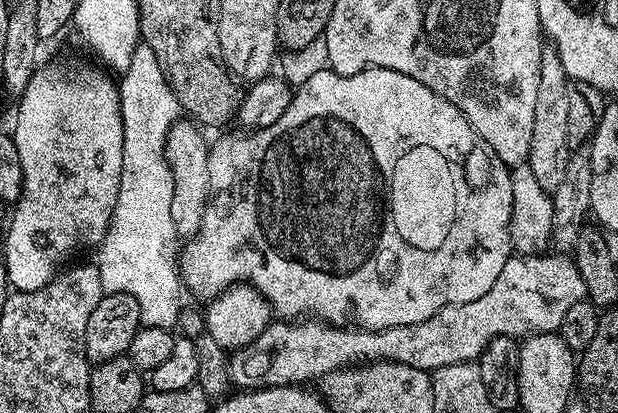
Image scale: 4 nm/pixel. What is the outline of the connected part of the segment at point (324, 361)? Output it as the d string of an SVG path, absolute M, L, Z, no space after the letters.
M513 254L505 262L497 282L489 286L489 291L473 302L445 306L433 318L417 322L413 326L393 326L392 328L353 328L328 324L318 318L299 318L294 322L272 322L265 331L257 334L253 342L244 348L236 348L227 361L227 373L232 385L239 390L256 388L276 388L279 384L302 385L307 380L325 376L338 368L349 368L352 364L365 364L372 360L392 360L405 366L432 370L437 367L453 366L459 363L478 361L479 356L498 336L526 338L537 332L558 333L565 314L577 302L587 299L585 282L577 270L574 259L567 254L536 254L524 256Z

